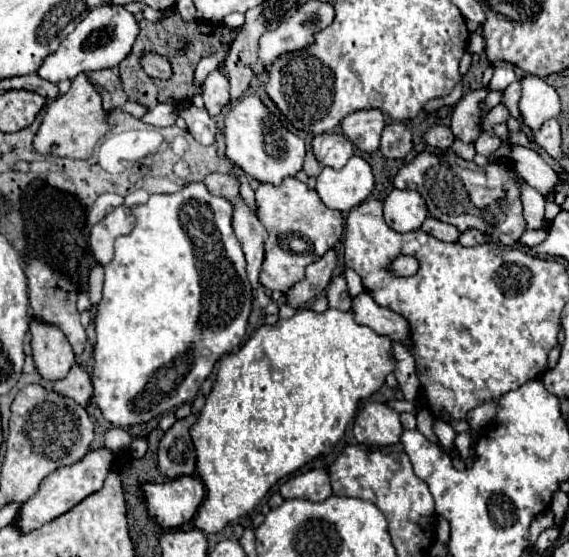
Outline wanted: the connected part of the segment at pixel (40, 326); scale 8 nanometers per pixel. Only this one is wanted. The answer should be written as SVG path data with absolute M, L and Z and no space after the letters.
M30 318L30 332L36 370L46 380L62 380L70 366L76 362L74 350L68 344L64 332L58 326L38 318Z

